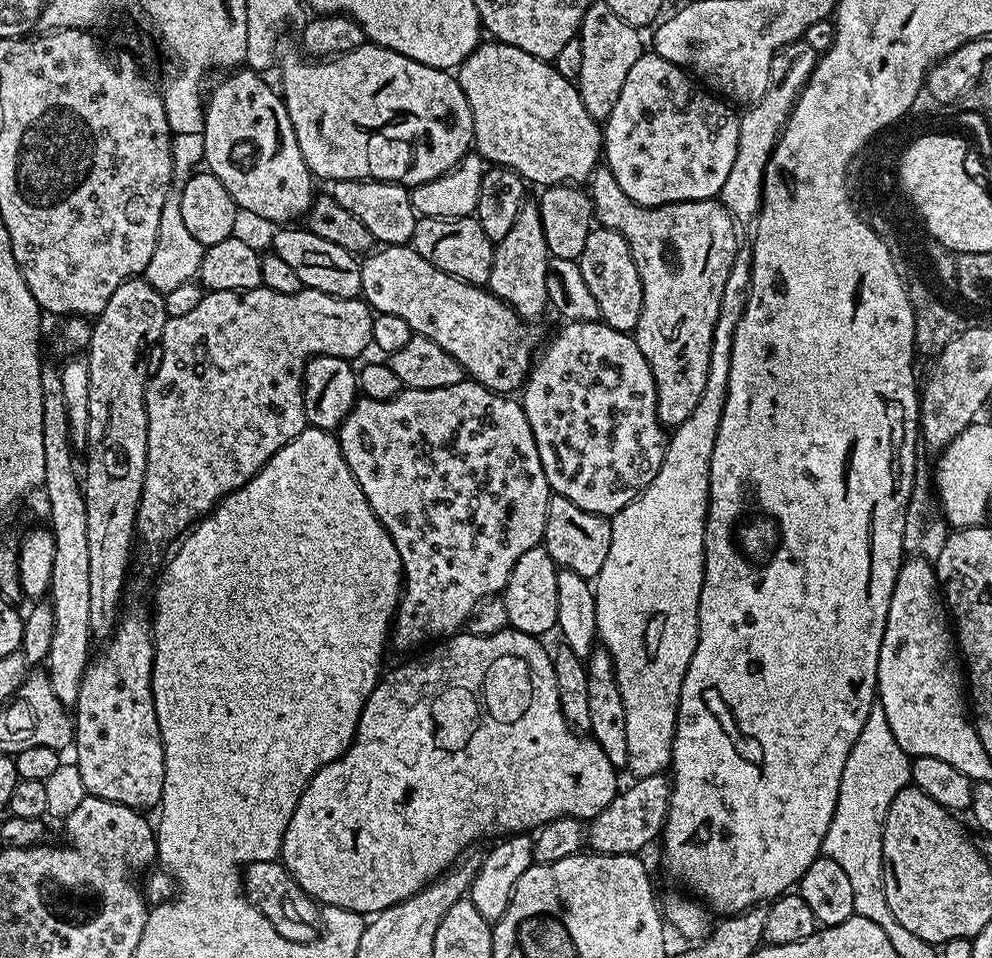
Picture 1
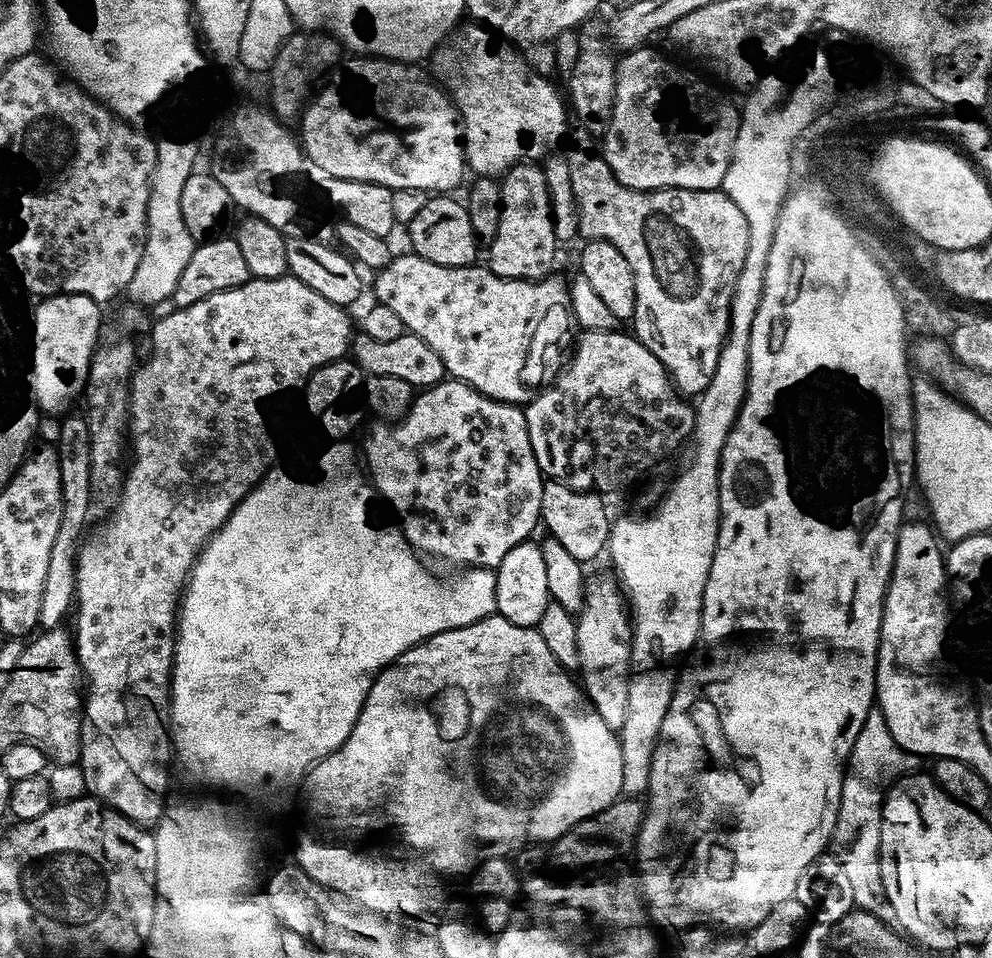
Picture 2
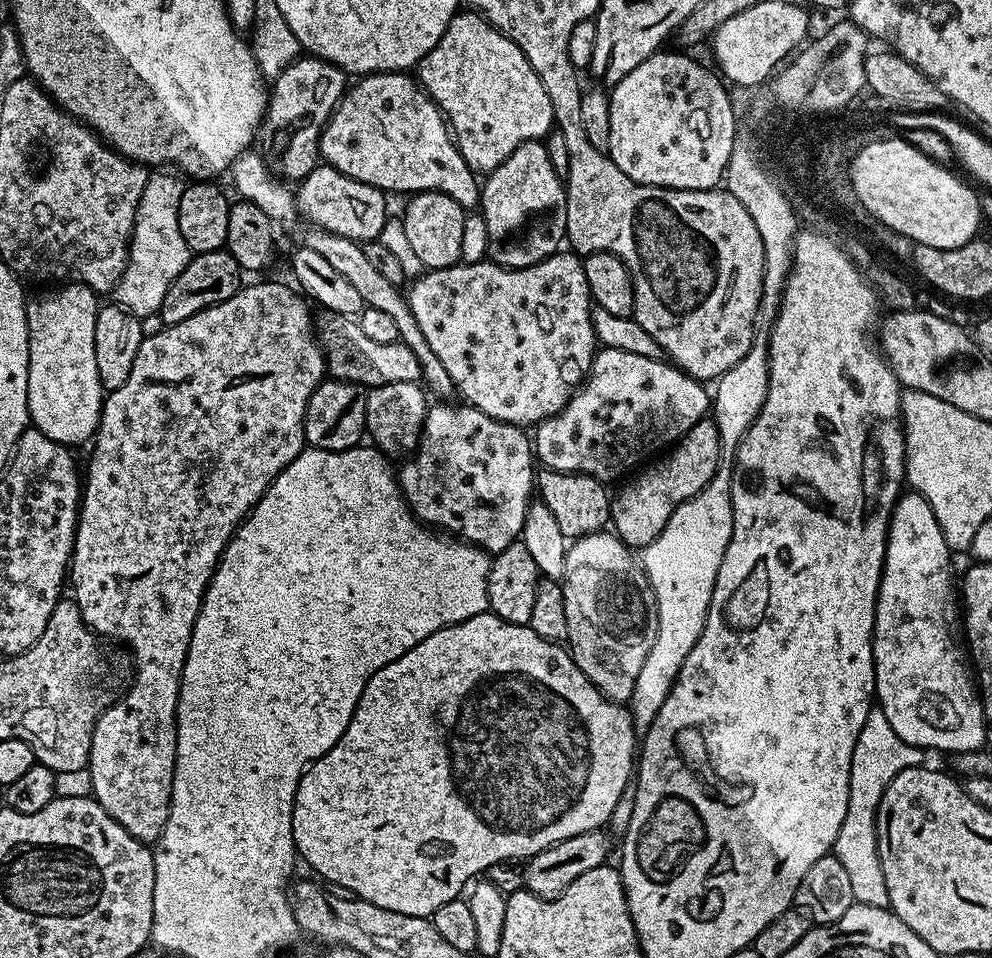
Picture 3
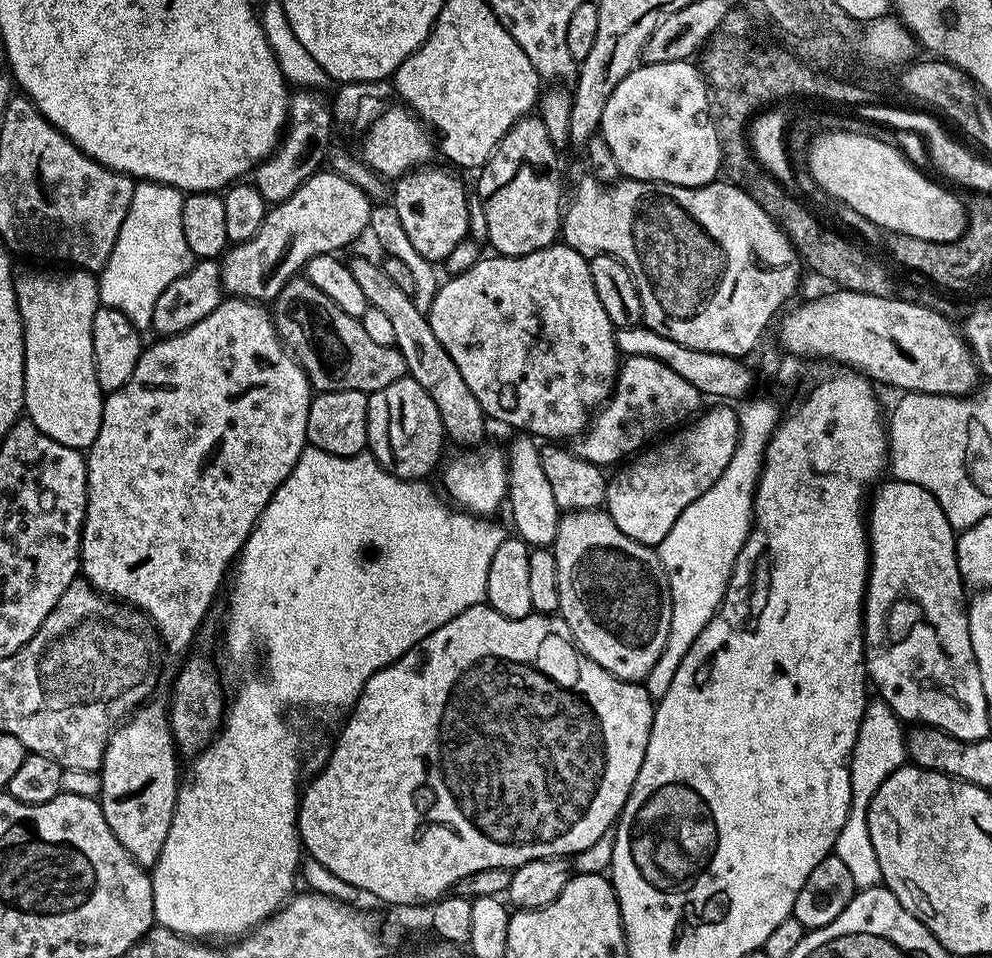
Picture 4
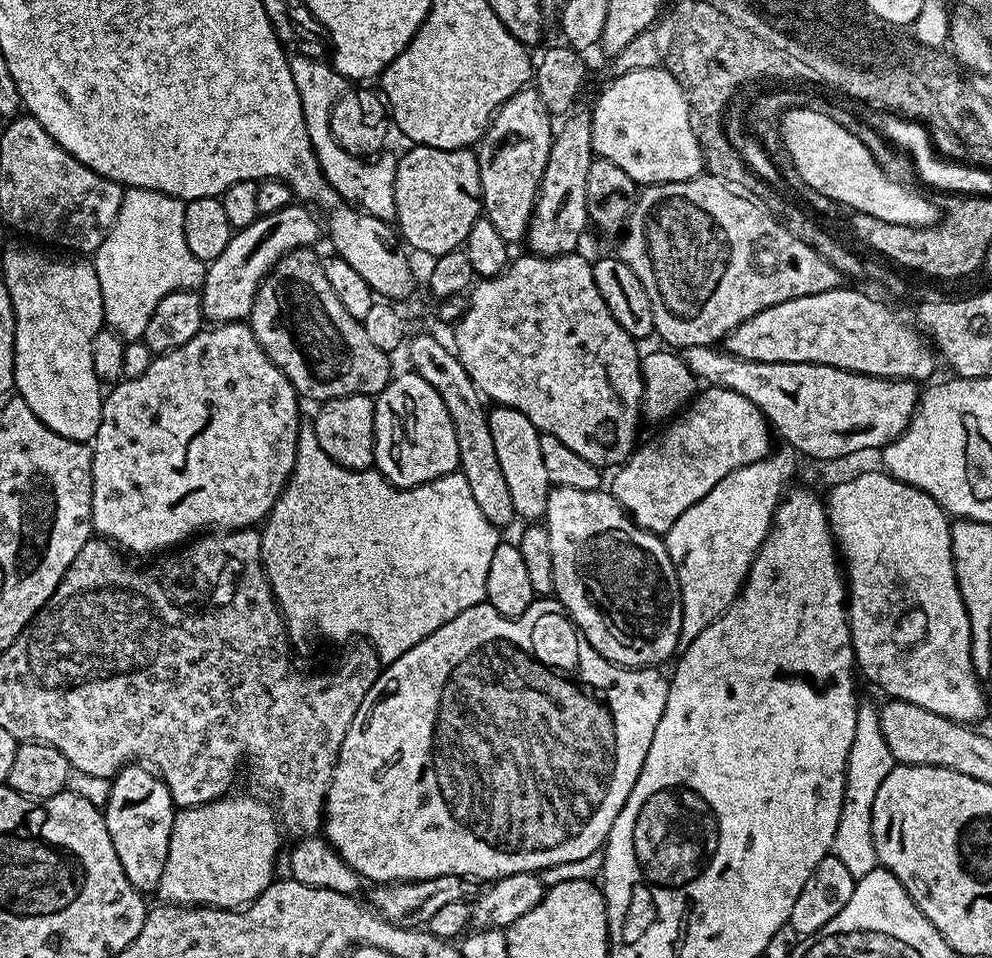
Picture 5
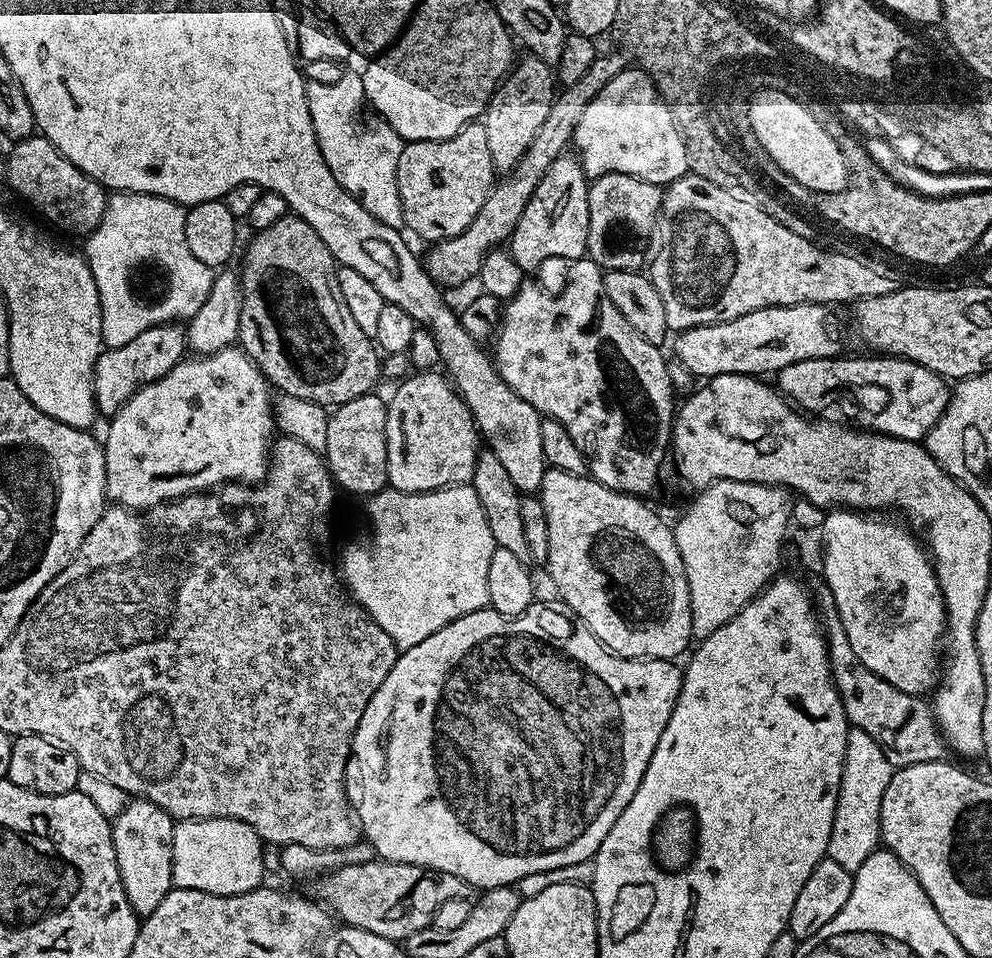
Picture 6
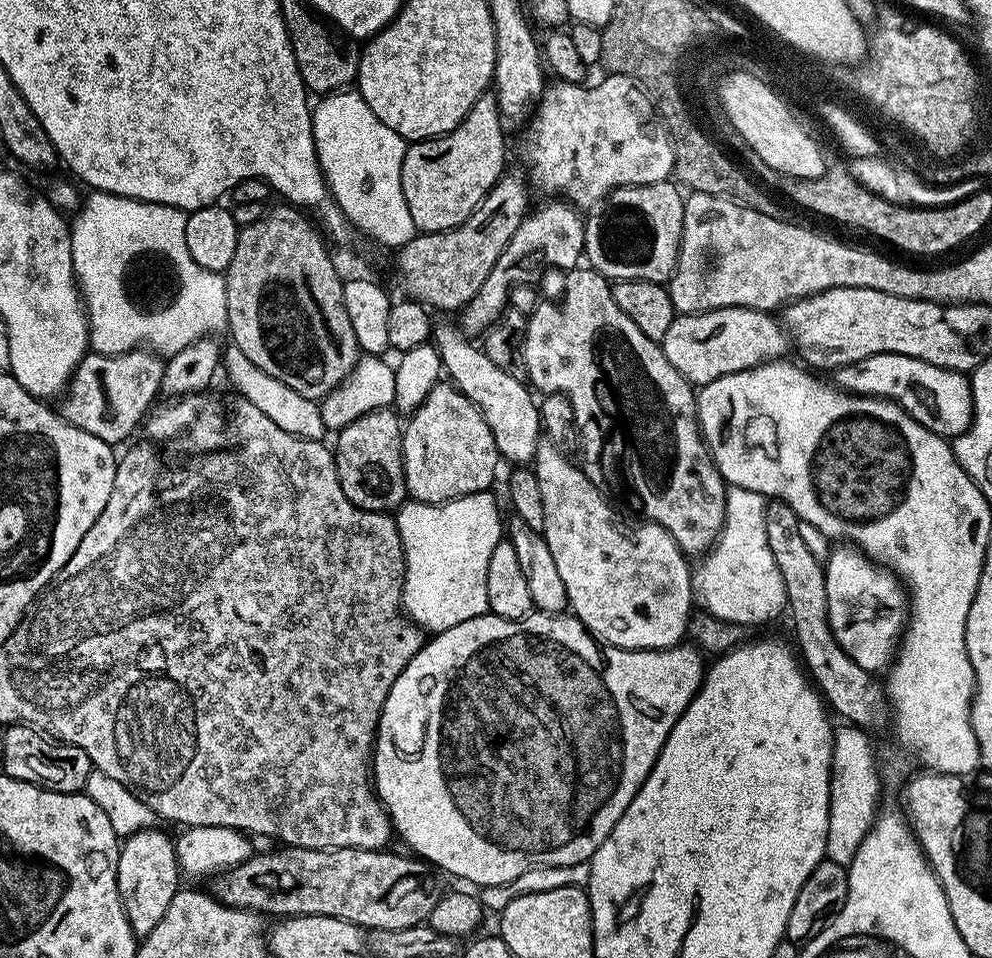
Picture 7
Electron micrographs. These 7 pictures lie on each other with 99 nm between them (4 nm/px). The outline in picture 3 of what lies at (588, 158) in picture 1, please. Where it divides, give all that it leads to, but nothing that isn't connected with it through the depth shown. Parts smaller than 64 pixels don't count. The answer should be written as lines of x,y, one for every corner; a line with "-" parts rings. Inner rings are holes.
472,10
464,11
457,11
442,38
438,38
438,46
434,46
434,50
416,65
414,76
443,112
466,166
470,166
474,173
487,174
502,166
502,162
506,162
506,158
527,140
543,141
553,131
554,113
550,94
546,94
546,86
542,86
538,74
534,74
534,66
530,66
526,54
483,16

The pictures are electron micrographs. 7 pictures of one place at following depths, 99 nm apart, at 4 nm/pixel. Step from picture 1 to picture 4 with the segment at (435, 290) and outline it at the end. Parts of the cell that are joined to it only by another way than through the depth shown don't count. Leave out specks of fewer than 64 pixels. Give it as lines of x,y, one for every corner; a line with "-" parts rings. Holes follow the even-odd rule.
557,242
542,250
534,250
534,254
525,256
485,255
470,271
457,276
448,276
439,285
427,318
430,322
430,330
434,330
434,338
438,338
438,342
442,344
446,354
450,354
450,358
454,358
454,366
458,366
458,371
462,374
466,386
470,386
474,398
478,398
478,406
482,406
485,417
492,419
493,416
500,424
520,428
516,430
529,437
549,436
547,439
552,442
563,441
563,436
573,435
572,437
575,437
577,435
576,424
584,426
589,423
590,411
588,412
588,408
595,409
597,406
603,405
612,395
612,390
616,386
618,371
616,329
613,328
610,318
606,318
606,310
602,310
602,302
598,302
598,294
594,291
594,282
590,278
588,260
582,254
578,254
578,250
574,250
569,244

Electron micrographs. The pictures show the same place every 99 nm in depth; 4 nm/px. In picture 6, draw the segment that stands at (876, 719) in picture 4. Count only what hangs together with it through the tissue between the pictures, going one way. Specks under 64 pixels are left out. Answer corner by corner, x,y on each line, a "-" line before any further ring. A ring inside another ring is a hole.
849,727
848,745
842,766
840,789
834,810
834,822
830,830
830,842
826,853
827,859
838,862
847,872
855,874
881,847
880,815
882,814
882,794
890,786
894,769
892,763
882,754
882,746
862,730

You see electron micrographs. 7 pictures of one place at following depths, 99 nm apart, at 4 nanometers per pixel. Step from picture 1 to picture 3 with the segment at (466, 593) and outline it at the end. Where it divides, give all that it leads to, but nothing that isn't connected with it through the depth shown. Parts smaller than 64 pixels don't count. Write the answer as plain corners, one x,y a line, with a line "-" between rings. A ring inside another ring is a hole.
436,402
429,407
420,442
398,468
400,493
413,516
425,526
443,530
489,554
506,550
520,540
526,510
534,500
534,444
519,424
507,424
482,414
467,402

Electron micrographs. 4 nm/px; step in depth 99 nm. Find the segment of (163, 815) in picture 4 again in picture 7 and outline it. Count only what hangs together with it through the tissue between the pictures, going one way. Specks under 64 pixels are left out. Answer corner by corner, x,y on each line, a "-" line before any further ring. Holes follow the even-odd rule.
159,827
143,828
140,832
133,832
120,845
120,857
118,858
118,890
120,891
120,901
124,907
126,918
130,922
133,932
137,937
143,938
162,922
162,914
170,906
176,892
181,891
182,873
180,865
176,863
176,846
173,837
167,836
164,832
159,832

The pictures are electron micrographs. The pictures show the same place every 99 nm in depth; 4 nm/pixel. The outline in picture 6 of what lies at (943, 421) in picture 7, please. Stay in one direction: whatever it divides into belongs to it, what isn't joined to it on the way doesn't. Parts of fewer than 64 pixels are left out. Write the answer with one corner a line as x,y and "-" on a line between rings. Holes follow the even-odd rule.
841,354
839,356
827,356
826,358
806,358
802,362
794,362
790,366
786,366
780,373
778,373
778,388
781,393
801,413
811,414
816,418
823,418
833,422
847,422
849,425
855,426
860,430
867,430
869,432
879,432
881,436
893,436
899,440
914,440
917,442
923,441
927,437
934,425
938,422
938,418
942,418
942,414
948,405
948,398
950,395
950,384
945,377
938,375
934,370
926,370
926,366
922,366
913,360
906,360
903,356
889,356
887,354
868,354
872,356
847,356

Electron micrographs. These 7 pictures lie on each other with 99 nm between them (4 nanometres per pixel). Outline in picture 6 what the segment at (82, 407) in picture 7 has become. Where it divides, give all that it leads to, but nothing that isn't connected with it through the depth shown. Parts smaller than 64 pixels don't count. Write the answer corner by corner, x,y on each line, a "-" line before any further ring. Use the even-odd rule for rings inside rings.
179,323
159,324
150,330
142,330
142,334
138,334
138,338
134,338
130,342
126,342
126,346
118,346
117,348
105,347
101,351
100,356
96,360
96,365
92,371
92,389
96,395
96,411
101,417
111,418
125,402
133,396
141,385
154,382
158,378
162,378
166,374
170,374
170,370
174,365
179,364
186,356
186,332

